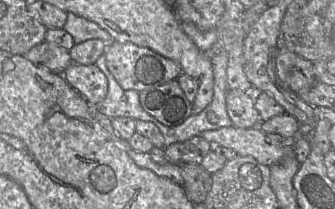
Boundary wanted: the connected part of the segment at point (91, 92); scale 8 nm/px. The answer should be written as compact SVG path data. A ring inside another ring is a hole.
M71 62L62 76L91 105L98 104L107 95L107 78L95 64L81 65Z

